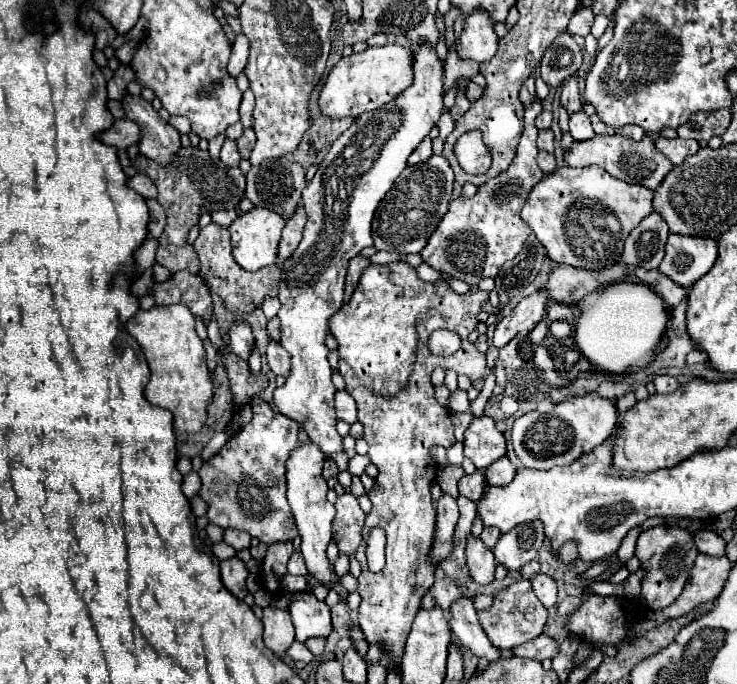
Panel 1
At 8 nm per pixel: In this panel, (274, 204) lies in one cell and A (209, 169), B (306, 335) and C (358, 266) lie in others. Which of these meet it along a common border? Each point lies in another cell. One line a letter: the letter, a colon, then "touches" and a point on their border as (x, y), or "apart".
A: touches (245, 185)
B: touches (302, 192)
C: apart

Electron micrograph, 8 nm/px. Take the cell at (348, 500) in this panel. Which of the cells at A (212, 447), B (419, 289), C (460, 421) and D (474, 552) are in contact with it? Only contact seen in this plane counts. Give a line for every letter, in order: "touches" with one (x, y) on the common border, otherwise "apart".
A: apart
B: touches (357, 547)
C: apart
D: apart

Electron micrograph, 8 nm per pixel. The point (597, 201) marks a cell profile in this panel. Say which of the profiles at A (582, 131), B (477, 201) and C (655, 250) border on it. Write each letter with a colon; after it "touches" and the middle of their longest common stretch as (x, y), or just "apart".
A: apart
B: touches (524, 204)
C: touches (631, 233)

